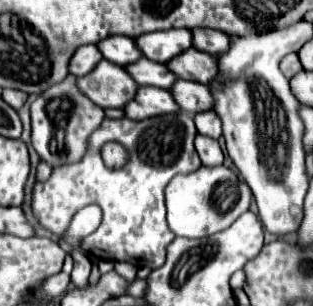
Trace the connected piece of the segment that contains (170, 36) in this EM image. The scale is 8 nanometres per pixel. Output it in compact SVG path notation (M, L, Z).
M159 30L155 34L143 34L135 40L145 58L153 62L169 62L191 46L191 30Z

